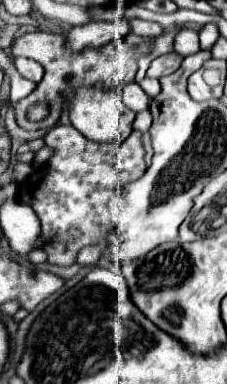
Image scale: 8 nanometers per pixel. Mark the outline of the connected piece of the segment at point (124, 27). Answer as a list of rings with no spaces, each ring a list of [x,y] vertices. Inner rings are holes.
[[[120,18],[114,22],[88,22],[82,26],[70,28],[66,34],[66,46],[72,52],[80,52],[86,48],[100,48],[114,38],[124,38],[130,32],[128,20]]]

